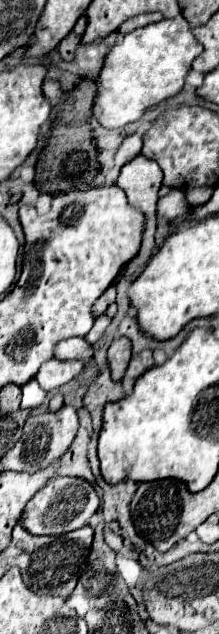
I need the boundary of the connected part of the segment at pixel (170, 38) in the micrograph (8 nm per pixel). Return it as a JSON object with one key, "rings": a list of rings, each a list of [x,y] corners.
{"rings":[[[183,16],[161,20],[125,34],[105,56],[93,102],[93,116],[107,130],[123,128],[139,120],[145,110],[175,96],[183,88],[191,62],[201,52],[203,46],[195,40],[189,22],[185,22]]]}

